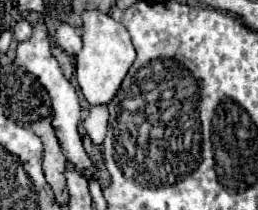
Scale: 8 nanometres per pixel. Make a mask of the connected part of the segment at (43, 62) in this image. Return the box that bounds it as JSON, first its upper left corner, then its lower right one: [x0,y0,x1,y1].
[16,23,98,177]

